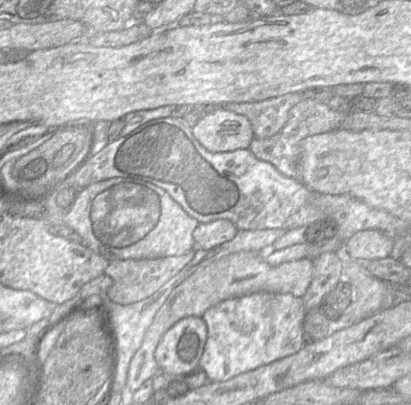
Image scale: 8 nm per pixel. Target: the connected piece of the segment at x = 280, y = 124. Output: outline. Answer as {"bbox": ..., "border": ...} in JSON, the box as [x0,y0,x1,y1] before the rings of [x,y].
{"bbox":[225,93,302,139],"border":[[[288,93],[259,102],[226,103],[225,110],[245,116],[252,126],[254,137],[264,139],[274,136],[284,127],[290,110],[302,100],[302,93]]]}

